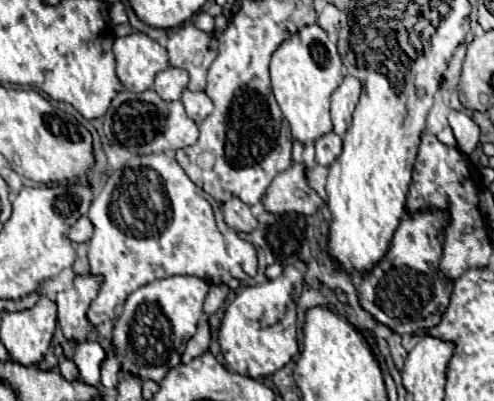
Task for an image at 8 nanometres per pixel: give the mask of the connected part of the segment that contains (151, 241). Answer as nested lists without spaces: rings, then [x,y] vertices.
[[[164,150],[156,154],[139,154],[140,168],[126,166],[122,170],[116,170],[106,180],[106,186],[90,206],[88,218],[94,224],[94,236],[90,240],[90,250],[88,250],[90,274],[102,276],[100,292],[88,310],[88,320],[92,322],[92,326],[114,320],[116,312],[120,310],[128,294],[158,278],[168,278],[174,274],[190,274],[208,280],[210,284],[222,284],[222,282],[228,284],[232,278],[244,282],[256,276],[258,270],[256,250],[252,248],[250,242],[238,238],[236,232],[232,232],[232,240],[226,240],[226,236],[216,226],[216,218],[210,202],[206,200],[206,196],[200,194],[198,186],[180,168],[180,164],[175,160],[175,152]]]

